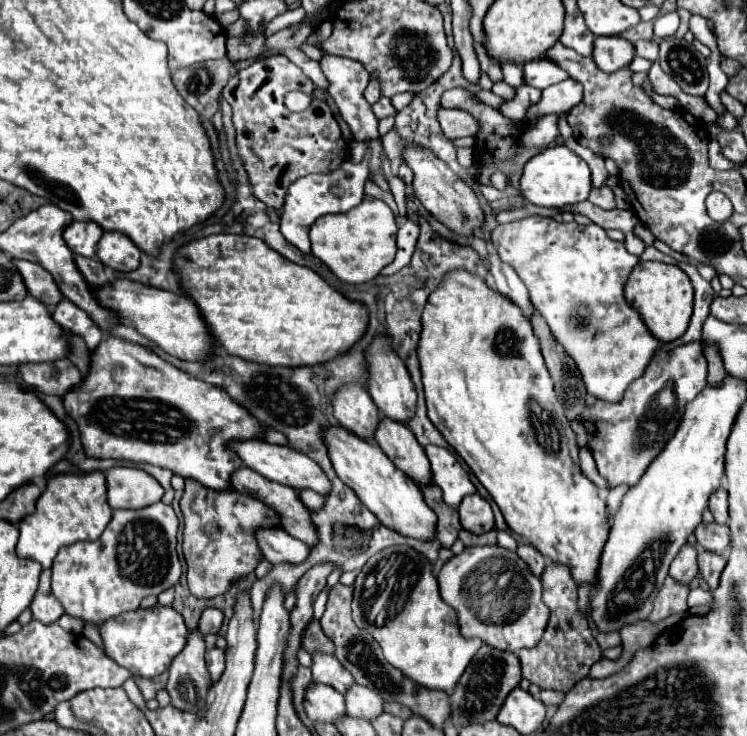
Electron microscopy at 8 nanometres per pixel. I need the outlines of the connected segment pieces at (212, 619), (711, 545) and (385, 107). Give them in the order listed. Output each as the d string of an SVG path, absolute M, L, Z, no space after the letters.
M207 608L207 610L203 610L201 620L199 620L199 632L203 636L205 634L217 634L221 628L221 622L223 622L223 612L217 608Z
M699 524L695 530L697 536L697 544L703 546L707 552L715 552L715 554L723 554L729 548L731 542L731 534L727 526L721 524Z
M381 98L379 102L375 102L373 104L373 112L375 112L375 116L377 118L387 118L387 116L397 116L397 110L395 110L395 106L391 104L391 100L389 98Z

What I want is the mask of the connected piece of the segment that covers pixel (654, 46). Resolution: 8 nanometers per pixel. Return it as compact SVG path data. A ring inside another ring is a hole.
M639 40L639 42L635 42L635 52L637 52L637 56L643 56L643 58L649 58L655 62L657 52L659 52L659 44L653 40Z

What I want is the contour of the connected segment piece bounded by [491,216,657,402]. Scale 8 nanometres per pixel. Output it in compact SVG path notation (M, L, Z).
M527 216L517 222L499 224L493 230L491 240L495 242L499 258L513 266L527 286L535 310L549 324L555 340L561 342L567 354L575 360L587 392L603 402L621 402L627 386L643 374L657 350L657 338L653 338L641 316L623 298L623 286L639 258L629 254L623 242L611 240L597 224L561 224L543 216Z

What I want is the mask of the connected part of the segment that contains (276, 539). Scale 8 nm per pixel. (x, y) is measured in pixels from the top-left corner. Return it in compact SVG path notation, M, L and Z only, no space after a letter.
M261 530L257 534L261 552L271 564L303 564L309 558L309 546L285 534L285 530Z

